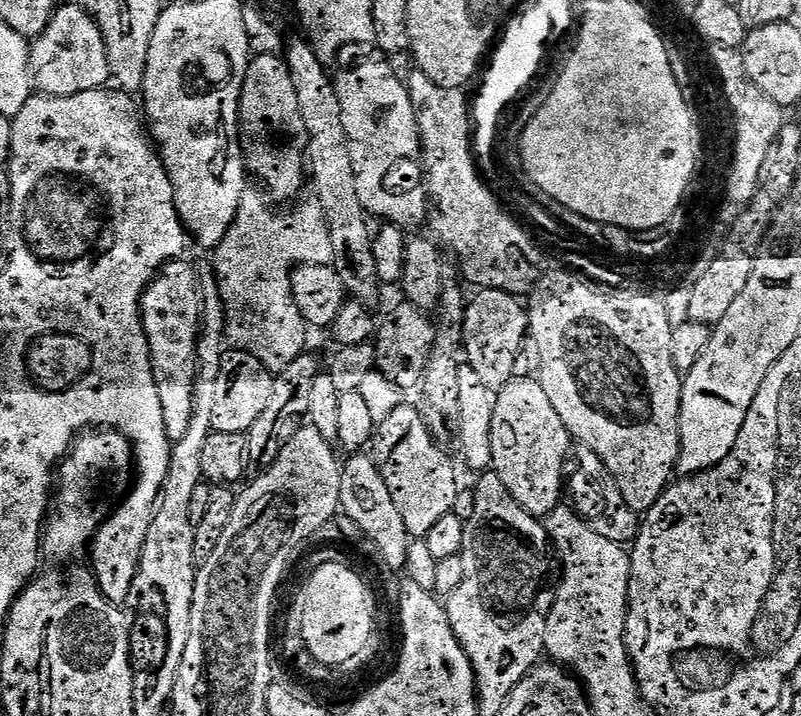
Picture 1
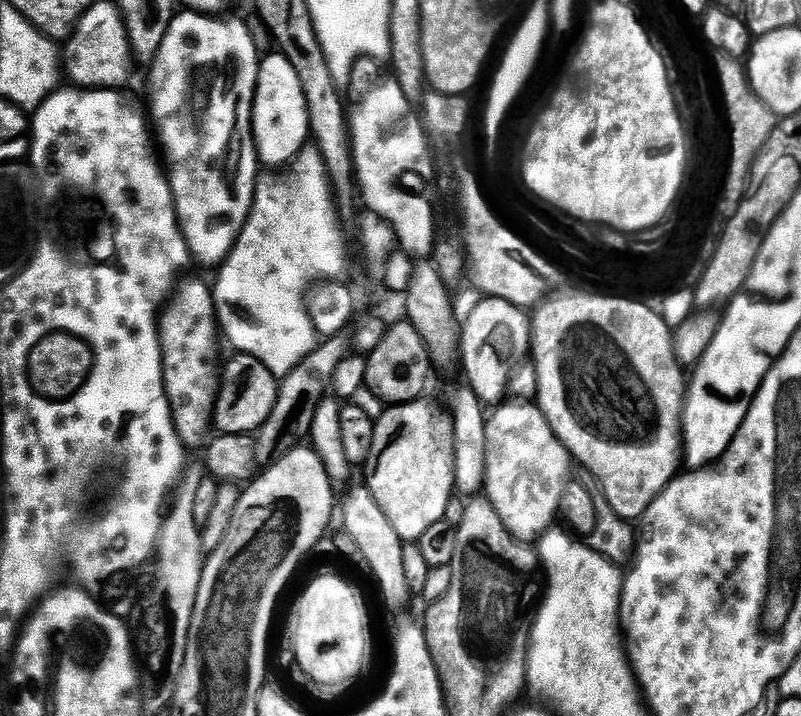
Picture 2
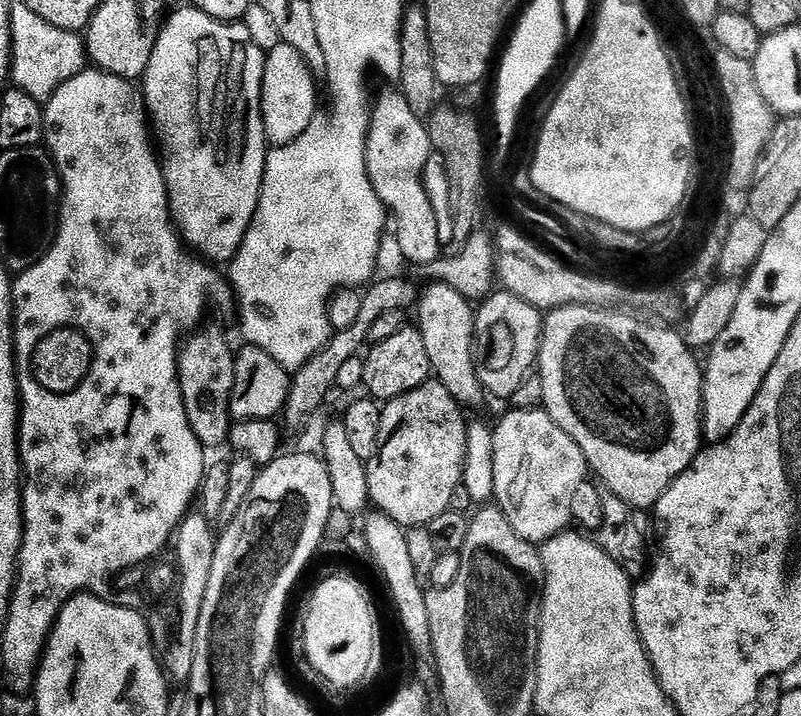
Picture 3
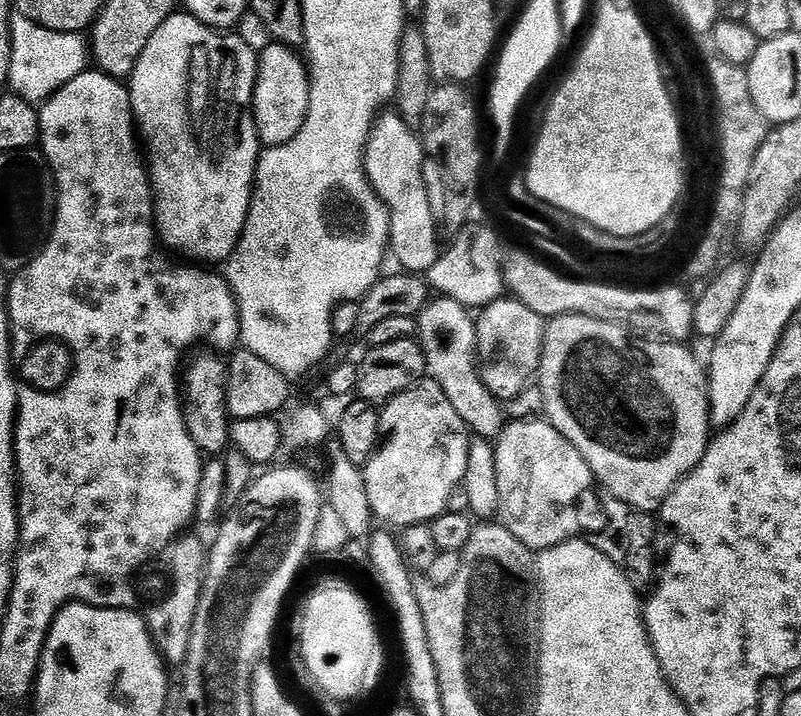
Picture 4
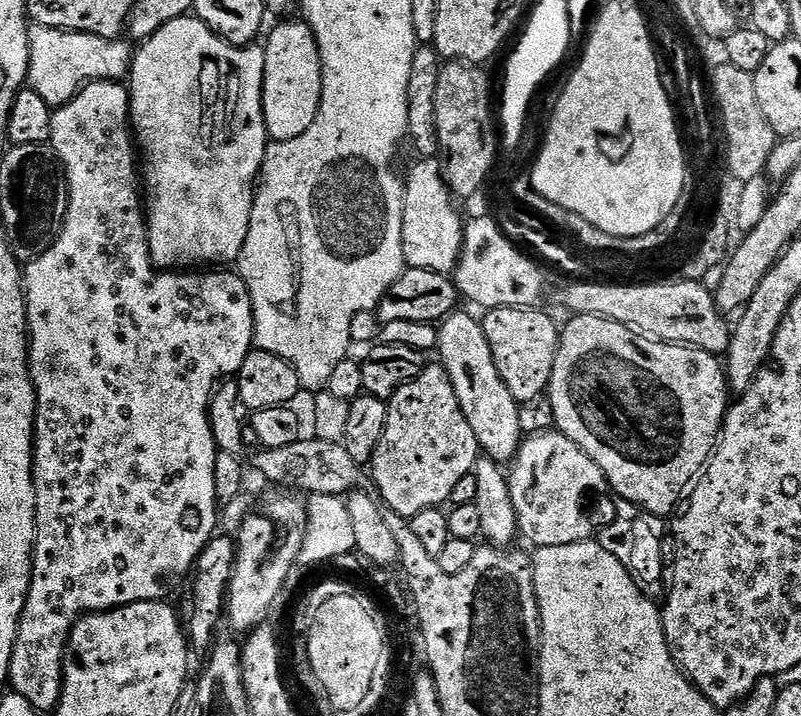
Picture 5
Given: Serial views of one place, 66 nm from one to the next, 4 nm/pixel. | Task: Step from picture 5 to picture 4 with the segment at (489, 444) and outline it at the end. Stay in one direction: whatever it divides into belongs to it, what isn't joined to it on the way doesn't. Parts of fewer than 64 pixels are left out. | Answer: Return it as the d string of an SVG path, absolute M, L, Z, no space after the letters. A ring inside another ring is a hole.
M452 320L452 344L448 344L448 352L444 352L440 360L428 360L428 368L436 375L433 376L435 381L444 388L444 393L450 398L454 410L458 410L469 429L477 437L492 442L506 427L506 408L491 389L480 388L485 377L476 380L476 375L481 373L481 369L472 372L472 328L475 325L468 324L468 320Z

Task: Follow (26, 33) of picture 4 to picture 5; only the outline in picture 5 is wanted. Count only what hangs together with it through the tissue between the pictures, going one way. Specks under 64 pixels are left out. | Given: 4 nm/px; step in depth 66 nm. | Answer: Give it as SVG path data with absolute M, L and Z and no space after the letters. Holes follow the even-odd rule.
M33 23L28 30L30 66L27 87L37 92L53 110L64 108L88 84L95 80L123 81L132 71L134 48L123 44L123 39L107 40L85 32L68 32Z

